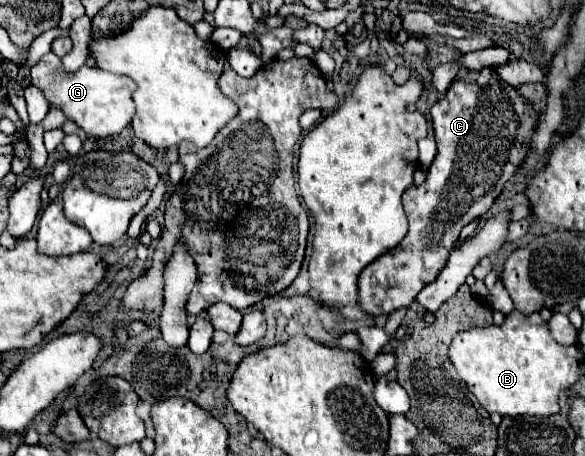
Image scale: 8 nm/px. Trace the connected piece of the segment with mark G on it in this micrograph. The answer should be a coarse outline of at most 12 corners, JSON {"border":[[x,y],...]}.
{"border":[[95,66],[31,68],[49,106],[89,136],[123,132],[135,82]]}

